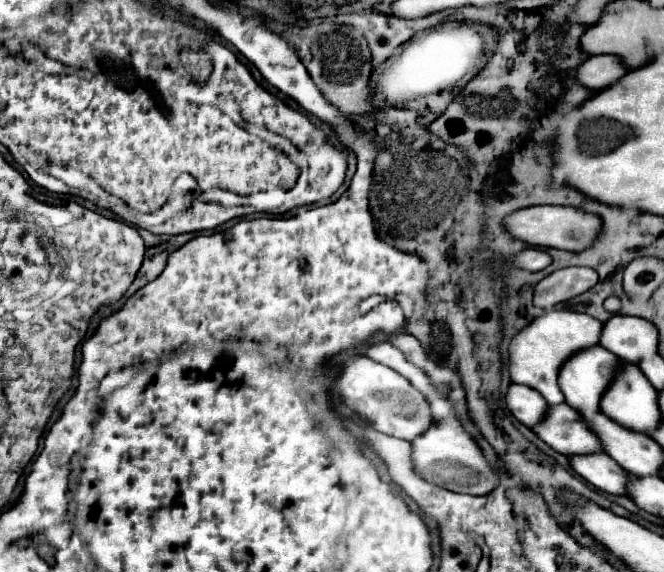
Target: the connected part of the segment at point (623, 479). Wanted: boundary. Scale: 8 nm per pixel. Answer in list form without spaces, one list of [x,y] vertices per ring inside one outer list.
[[[588,454],[588,456],[568,456],[572,468],[588,480],[594,488],[616,494],[616,496],[628,496],[630,476],[628,472],[616,464],[608,454]]]

